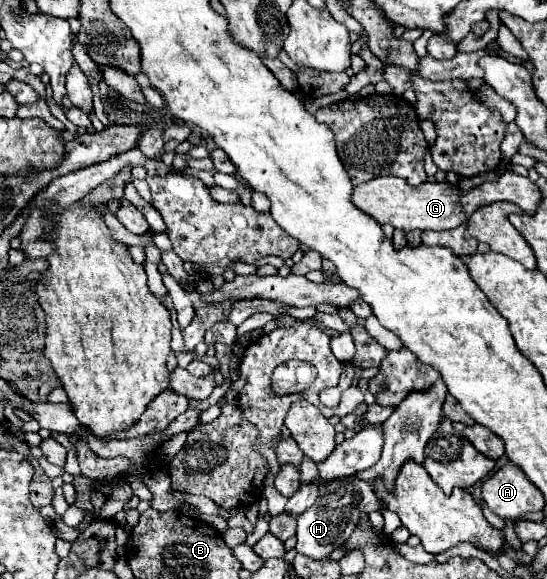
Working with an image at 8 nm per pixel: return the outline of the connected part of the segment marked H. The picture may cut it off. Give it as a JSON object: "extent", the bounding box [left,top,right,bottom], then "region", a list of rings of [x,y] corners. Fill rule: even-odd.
{"extent":[296,477,380,559],"region":[[[356,477],[336,479],[328,487],[320,487],[318,501],[298,517],[296,551],[312,559],[328,557],[334,549],[338,549],[342,541],[346,541],[348,535],[352,535],[362,513],[372,513],[378,509],[380,509],[380,499],[374,495],[372,487]]]}

